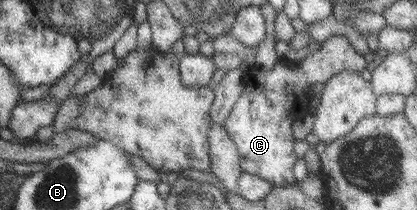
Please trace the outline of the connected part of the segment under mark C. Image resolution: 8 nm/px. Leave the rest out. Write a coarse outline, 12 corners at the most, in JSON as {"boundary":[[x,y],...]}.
{"boundary":[[346,36],[295,69],[251,67],[223,124],[243,171],[298,183],[292,125],[309,86],[367,65]]}

